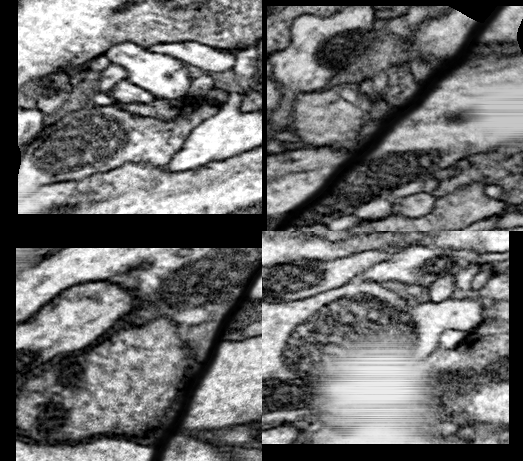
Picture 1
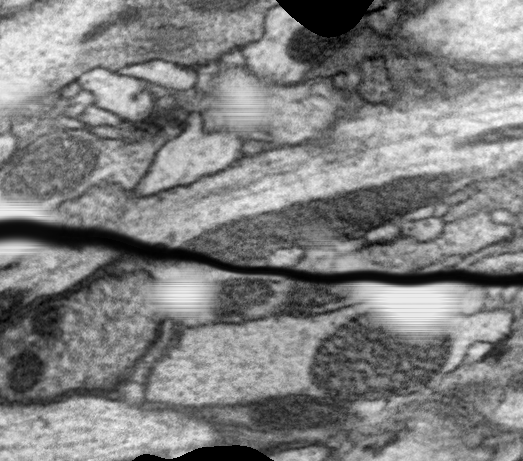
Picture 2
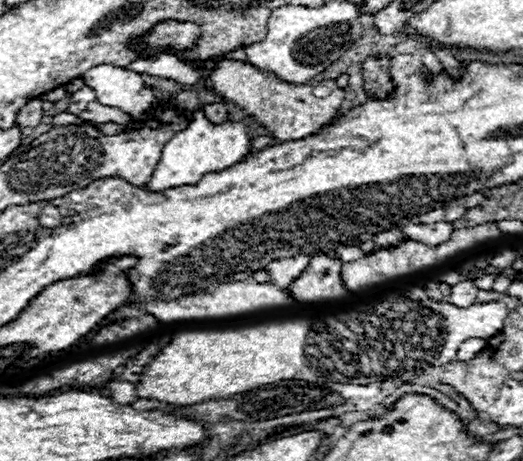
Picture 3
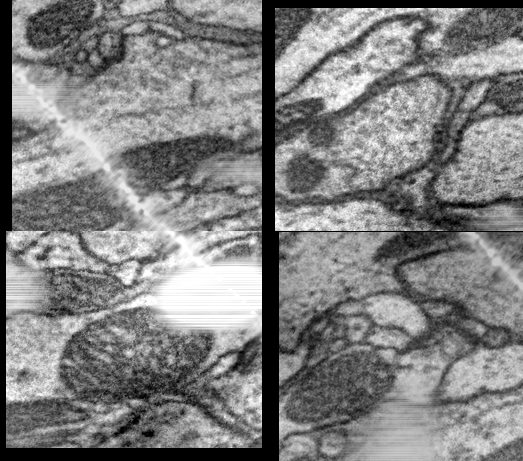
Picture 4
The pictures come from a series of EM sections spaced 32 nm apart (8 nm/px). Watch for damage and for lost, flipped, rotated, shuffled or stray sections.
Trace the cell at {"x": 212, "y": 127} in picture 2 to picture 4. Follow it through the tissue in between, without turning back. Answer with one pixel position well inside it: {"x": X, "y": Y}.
{"x": 494, "y": 338}

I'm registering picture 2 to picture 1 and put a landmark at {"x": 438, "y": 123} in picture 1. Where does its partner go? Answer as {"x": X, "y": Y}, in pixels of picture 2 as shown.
{"x": 447, "y": 149}

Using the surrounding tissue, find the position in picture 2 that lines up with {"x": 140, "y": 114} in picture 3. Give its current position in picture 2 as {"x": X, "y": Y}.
{"x": 136, "y": 118}

